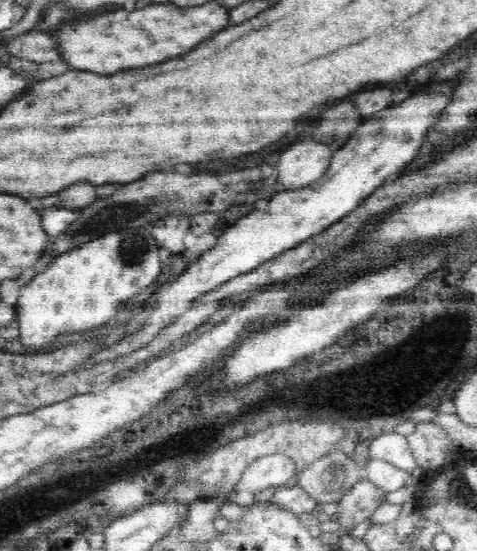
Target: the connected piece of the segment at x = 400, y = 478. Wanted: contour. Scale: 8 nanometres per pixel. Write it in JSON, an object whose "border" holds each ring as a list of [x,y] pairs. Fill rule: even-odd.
{"border":[[[367,457],[365,469],[367,476],[365,479],[371,481],[375,486],[387,492],[398,491],[401,488],[409,485],[407,473],[386,461]]]}

